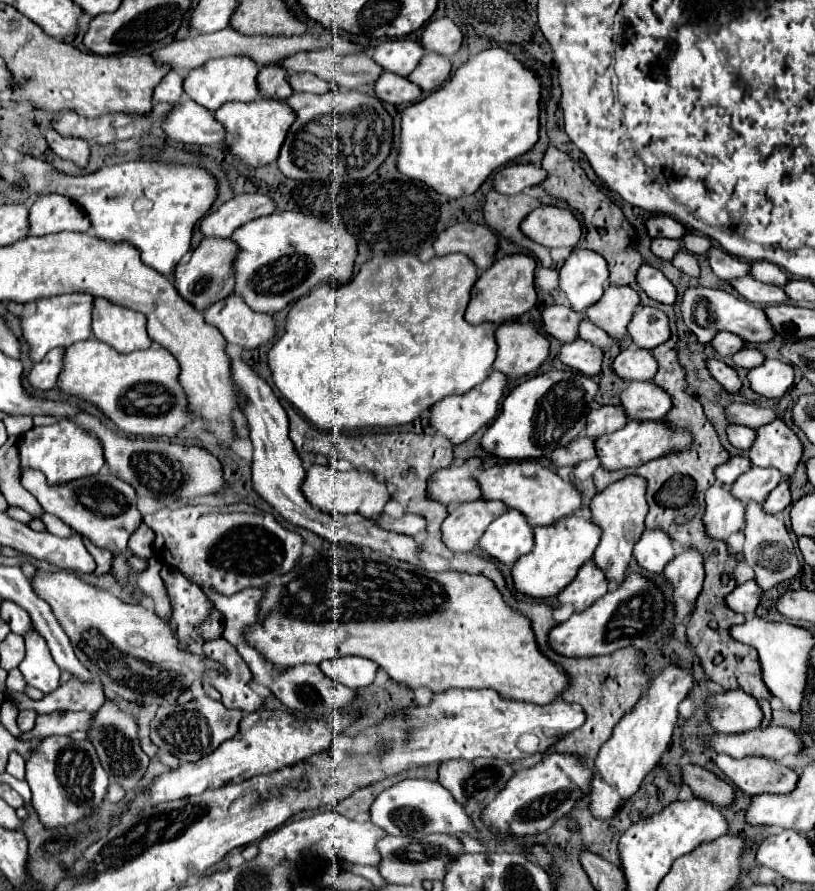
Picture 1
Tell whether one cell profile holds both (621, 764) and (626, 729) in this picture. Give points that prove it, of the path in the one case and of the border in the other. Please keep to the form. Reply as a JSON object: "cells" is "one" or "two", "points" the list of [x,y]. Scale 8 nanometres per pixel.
{"cells":"one","points":[[626,748]]}

